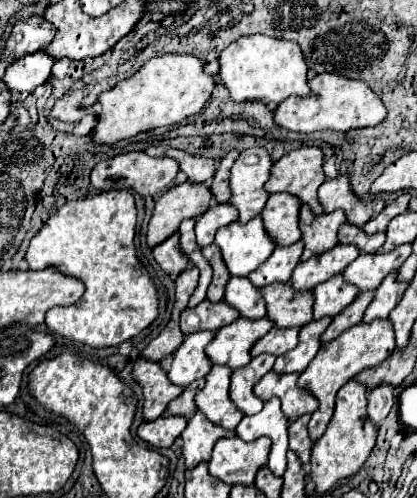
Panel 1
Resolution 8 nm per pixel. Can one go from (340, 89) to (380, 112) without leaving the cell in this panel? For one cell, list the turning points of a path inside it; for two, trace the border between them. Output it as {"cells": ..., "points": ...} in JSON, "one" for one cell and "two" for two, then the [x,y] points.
{"cells":"one","points":[[359,105]]}

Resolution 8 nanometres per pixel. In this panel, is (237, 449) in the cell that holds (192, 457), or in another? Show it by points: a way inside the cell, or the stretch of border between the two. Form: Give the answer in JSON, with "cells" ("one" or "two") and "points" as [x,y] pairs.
{"cells":"two","points":[[207,462],[211,459],[211,454],[214,445],[220,439],[235,436]]}

